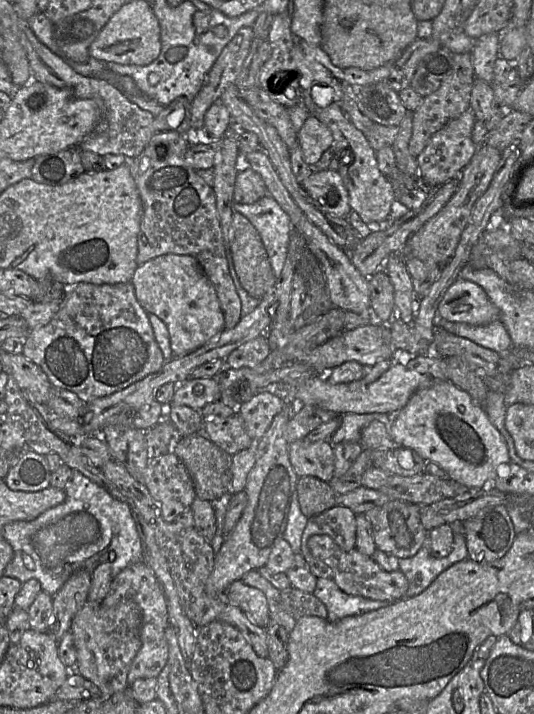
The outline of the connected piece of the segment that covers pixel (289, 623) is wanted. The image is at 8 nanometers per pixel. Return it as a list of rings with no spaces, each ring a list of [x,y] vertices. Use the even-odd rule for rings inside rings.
[[[258,570],[245,573],[241,580],[262,591],[267,599],[270,619],[285,628],[289,634],[303,616],[327,617],[325,605],[312,593],[294,587],[285,590],[275,588]]]

